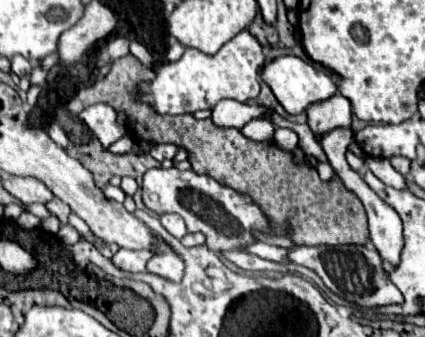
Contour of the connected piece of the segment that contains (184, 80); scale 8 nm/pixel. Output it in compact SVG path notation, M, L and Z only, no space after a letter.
M242 30L214 56L196 48L186 48L180 60L154 66L154 80L136 86L138 100L152 106L158 114L194 114L196 110L212 110L224 98L248 102L260 94L258 72L262 64L264 54L260 42L248 30Z

